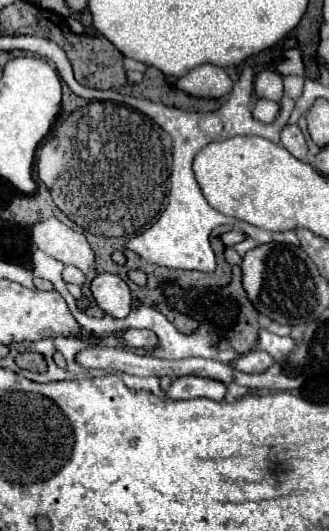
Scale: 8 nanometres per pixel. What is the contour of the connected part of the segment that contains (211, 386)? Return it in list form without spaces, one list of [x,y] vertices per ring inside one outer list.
[[[185,376],[171,382],[167,396],[173,400],[189,400],[189,398],[211,398],[211,400],[223,400],[225,398],[225,384],[209,378],[199,376]]]

